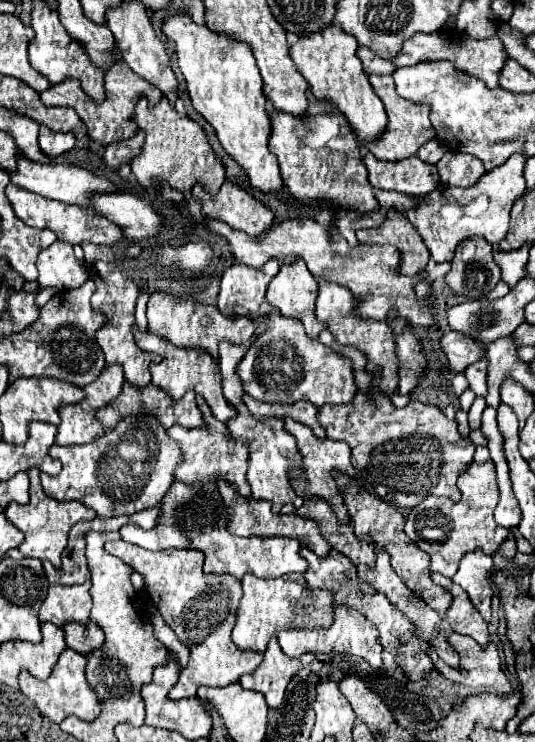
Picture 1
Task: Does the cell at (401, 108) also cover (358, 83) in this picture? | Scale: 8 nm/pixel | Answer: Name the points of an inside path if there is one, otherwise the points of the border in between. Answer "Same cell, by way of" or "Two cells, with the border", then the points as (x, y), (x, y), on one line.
Two cells, with the border (367, 143), (377, 140), (378, 136), (381, 136), (382, 132), (386, 129), (386, 124), (388, 123), (384, 103), (374, 92), (368, 75)

